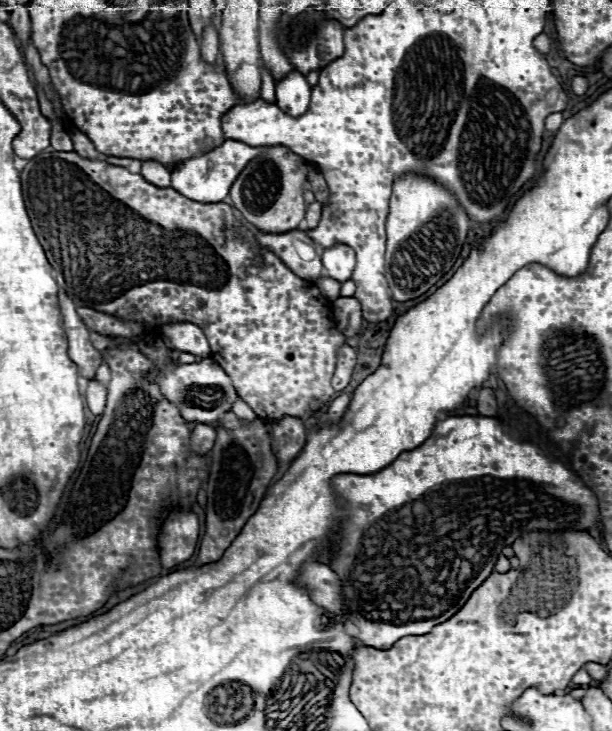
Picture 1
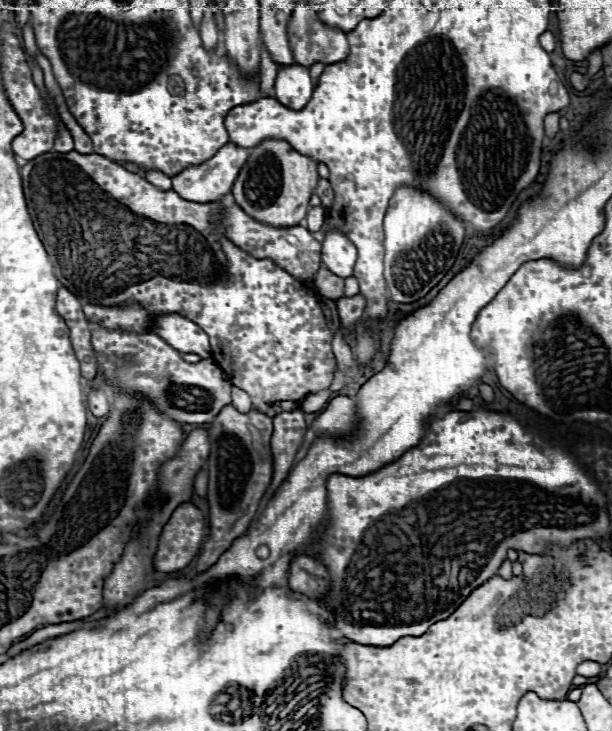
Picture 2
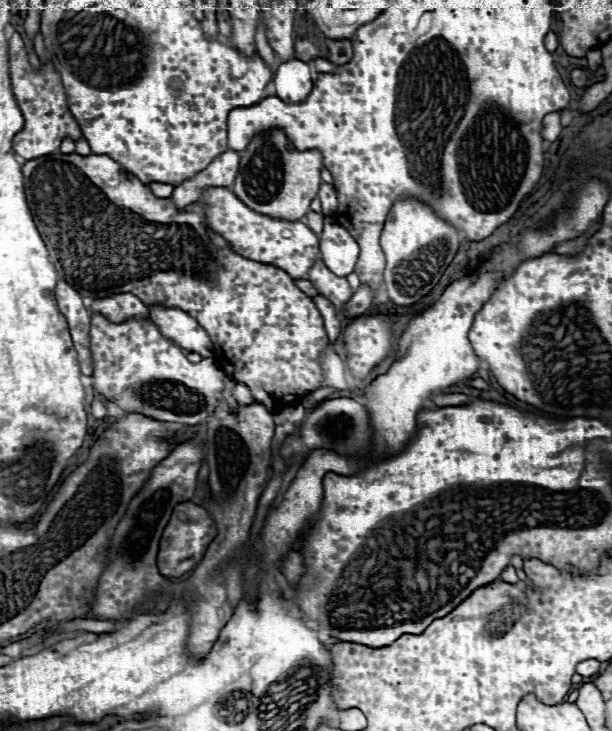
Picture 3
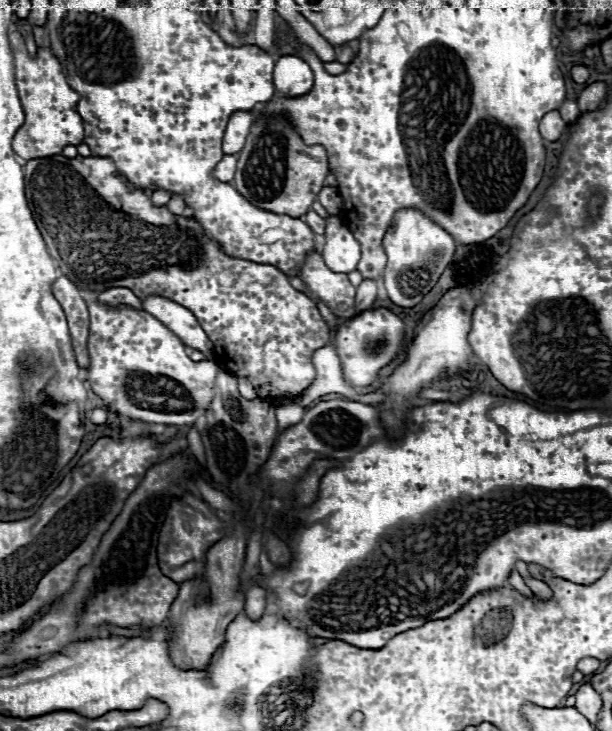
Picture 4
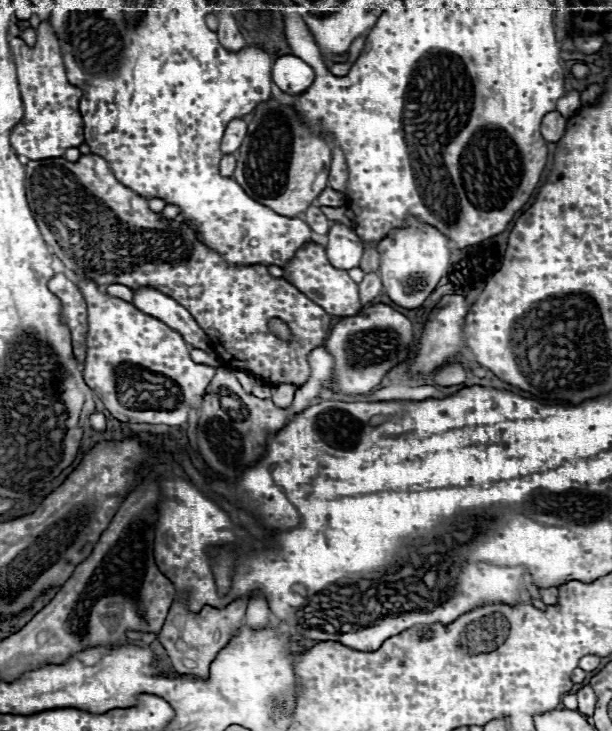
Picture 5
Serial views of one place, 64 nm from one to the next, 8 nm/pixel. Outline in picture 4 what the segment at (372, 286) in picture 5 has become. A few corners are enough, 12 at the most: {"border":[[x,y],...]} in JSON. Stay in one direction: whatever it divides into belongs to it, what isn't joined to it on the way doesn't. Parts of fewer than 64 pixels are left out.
{"border":[[362,280],[356,292],[356,312],[364,312],[376,300],[376,280]]}

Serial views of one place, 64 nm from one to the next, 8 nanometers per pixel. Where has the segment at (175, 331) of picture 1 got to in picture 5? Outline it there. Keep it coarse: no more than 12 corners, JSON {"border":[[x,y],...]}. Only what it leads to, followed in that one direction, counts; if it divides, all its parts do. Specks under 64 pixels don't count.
{"border":[[134,290],[132,304],[212,352],[188,310],[160,290]]}

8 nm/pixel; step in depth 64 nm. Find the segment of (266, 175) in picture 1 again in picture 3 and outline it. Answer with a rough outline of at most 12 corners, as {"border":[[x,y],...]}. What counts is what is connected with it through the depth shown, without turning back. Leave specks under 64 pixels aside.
{"border":[[280,128],[242,152],[234,194],[252,210],[300,220],[322,184],[320,150]]}

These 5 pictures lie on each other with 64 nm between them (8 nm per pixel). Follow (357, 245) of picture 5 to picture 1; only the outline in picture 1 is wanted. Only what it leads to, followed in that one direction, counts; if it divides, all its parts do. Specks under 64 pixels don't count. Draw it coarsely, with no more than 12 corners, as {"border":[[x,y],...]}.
{"border":[[346,244],[324,250],[330,278],[344,282],[352,276],[356,254]]}

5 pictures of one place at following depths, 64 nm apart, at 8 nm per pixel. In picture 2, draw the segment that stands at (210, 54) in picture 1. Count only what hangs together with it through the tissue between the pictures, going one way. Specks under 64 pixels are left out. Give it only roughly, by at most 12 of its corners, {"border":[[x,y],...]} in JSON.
{"border":[[208,10],[200,24],[200,36],[208,50],[218,44],[214,12]]}

